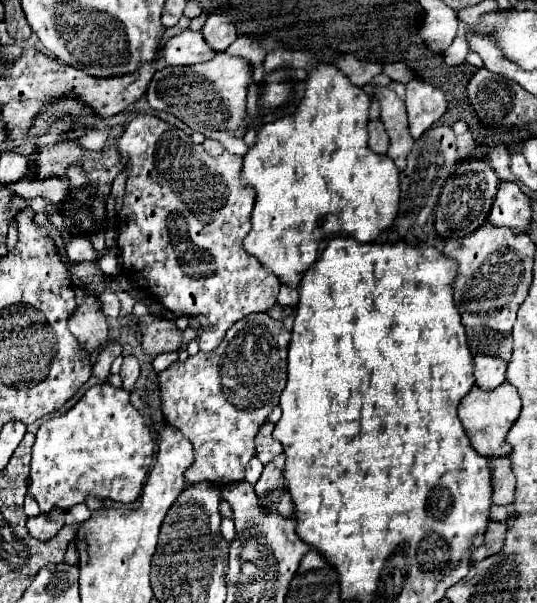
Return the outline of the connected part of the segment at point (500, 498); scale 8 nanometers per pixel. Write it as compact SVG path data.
M491 458L493 466L493 502L495 504L513 504L509 502L515 496L515 476L507 458Z

